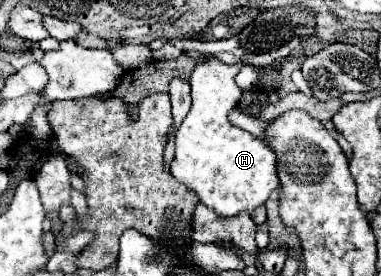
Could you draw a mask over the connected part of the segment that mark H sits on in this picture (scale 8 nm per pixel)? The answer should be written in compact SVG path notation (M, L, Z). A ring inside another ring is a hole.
M216 57L198 63L190 73L192 109L176 131L176 153L170 163L172 175L192 187L200 203L214 209L222 217L238 215L240 211L254 211L266 203L270 193L280 185L276 171L276 155L272 149L252 133L246 133L228 121L228 111L236 107L242 91L234 77L246 63L226 65Z

